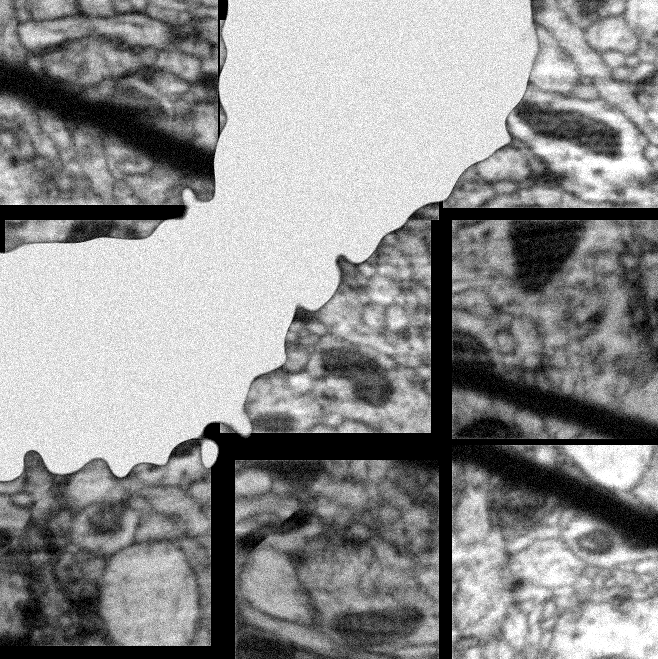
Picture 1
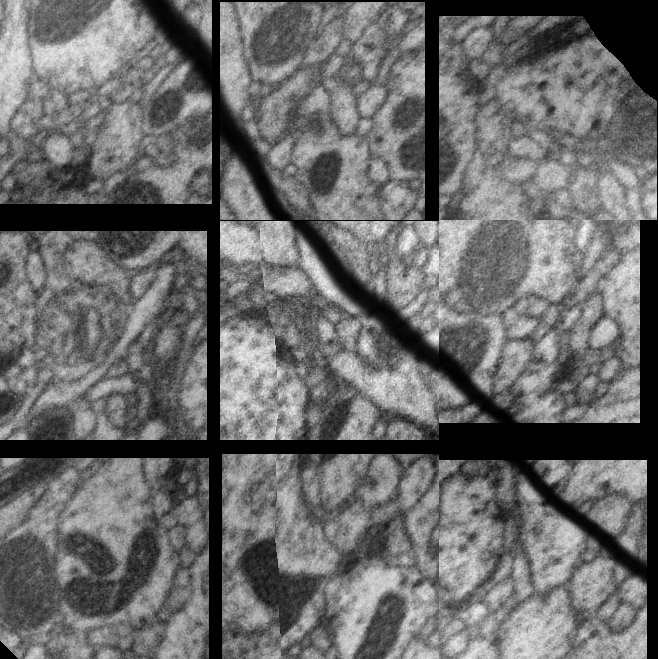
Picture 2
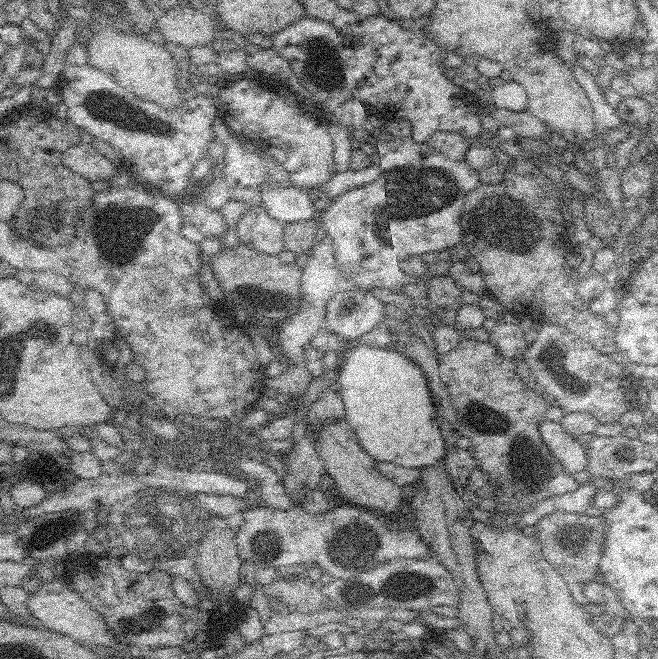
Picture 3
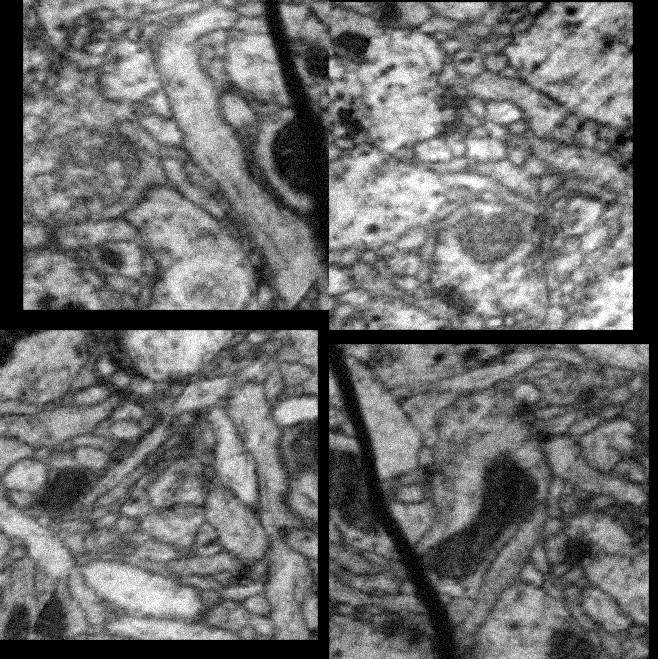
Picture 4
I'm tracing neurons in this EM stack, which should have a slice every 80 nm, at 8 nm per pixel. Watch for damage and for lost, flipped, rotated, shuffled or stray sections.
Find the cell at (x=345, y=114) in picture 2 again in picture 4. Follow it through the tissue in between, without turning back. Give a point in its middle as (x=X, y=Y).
(x=566, y=458)

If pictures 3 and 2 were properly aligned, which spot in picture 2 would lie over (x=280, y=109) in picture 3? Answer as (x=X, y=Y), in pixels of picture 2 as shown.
(x=478, y=545)

